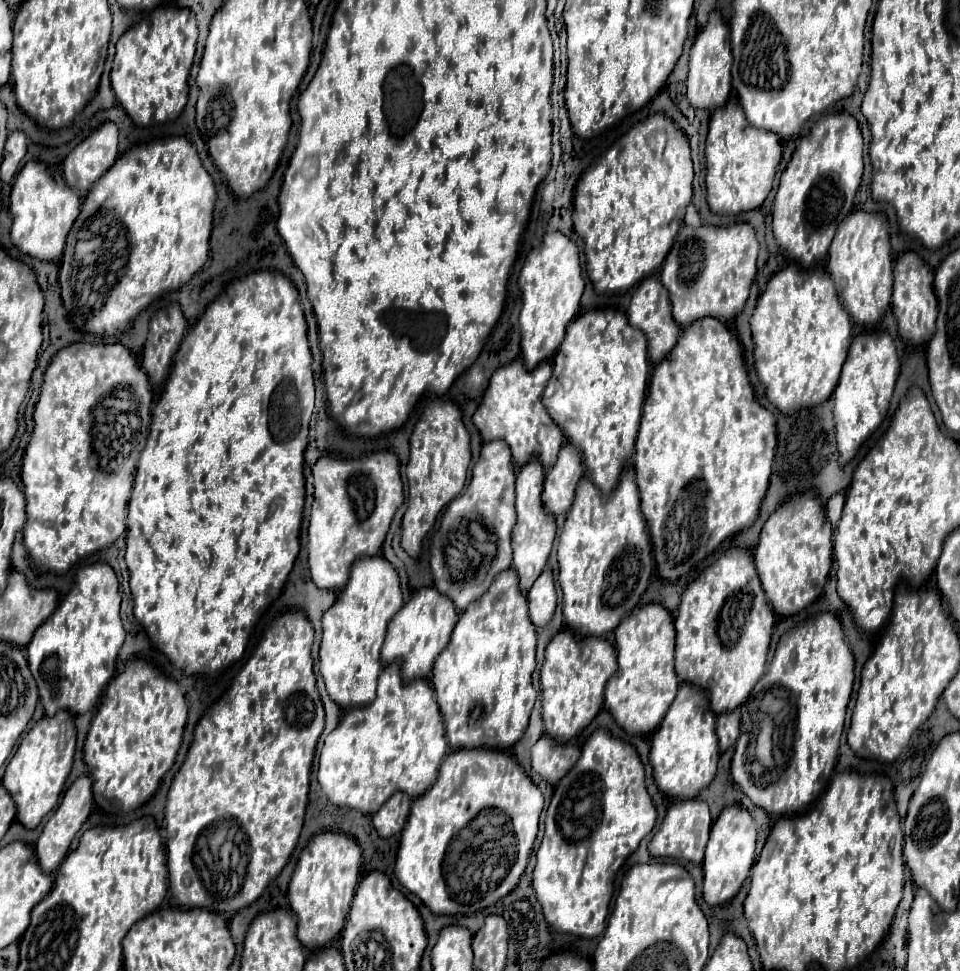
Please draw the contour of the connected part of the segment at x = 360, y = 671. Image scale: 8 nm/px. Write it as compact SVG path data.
M381 555L359 557L351 567L347 587L323 615L323 639L319 647L321 675L329 697L343 709L365 707L375 699L375 687L383 663L379 659L387 625L403 605L395 567Z

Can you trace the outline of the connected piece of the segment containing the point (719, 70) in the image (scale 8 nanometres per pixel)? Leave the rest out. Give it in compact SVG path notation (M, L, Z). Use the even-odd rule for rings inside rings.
M713 13L709 17L709 23L699 35L695 37L695 43L691 47L689 57L689 77L687 77L687 99L695 109L707 109L715 111L723 107L729 101L731 95L731 41L729 41L729 27L721 19L719 13Z

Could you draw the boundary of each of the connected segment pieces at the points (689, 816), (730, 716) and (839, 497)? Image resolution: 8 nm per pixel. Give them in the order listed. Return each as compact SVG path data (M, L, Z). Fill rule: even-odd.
M689 799L689 801L677 801L667 809L667 815L659 827L659 831L649 841L649 855L651 857L675 857L675 859L687 859L691 863L703 861L703 851L709 841L709 829L711 829L711 815L705 801Z
M729 711L723 715L717 715L717 737L721 751L727 751L731 745L735 745L739 737L739 723L741 723L741 711Z
M837 493L837 495L833 495L833 497L827 501L827 519L831 521L831 525L837 525L837 523L839 523L843 505L845 505L845 495L843 495L843 493Z

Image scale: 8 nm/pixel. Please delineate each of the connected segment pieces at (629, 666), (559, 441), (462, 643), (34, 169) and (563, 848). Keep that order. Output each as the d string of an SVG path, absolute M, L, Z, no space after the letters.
M649 603L637 615L629 615L615 629L619 669L605 685L605 707L629 735L651 733L671 707L679 677L673 669L675 625L669 611L659 603Z
M515 359L493 373L485 397L473 415L473 425L479 429L485 443L503 439L511 447L513 465L517 469L529 463L531 457L537 457L543 463L545 471L549 471L555 465L557 453L563 445L563 435L559 427L555 427L553 419L547 415L547 409L541 401L541 393L549 377L551 365L547 361L539 363L539 367L535 367L533 371L527 371L523 359Z
M507 569L503 571L503 575L495 577L495 583L491 583L483 599L479 599L477 603L473 603L473 607L467 607L467 611L459 615L449 645L435 661L431 681L445 721L445 735L451 749L489 747L505 751L523 737L529 725L529 713L537 697L537 691L531 685L531 675L537 665L535 645L537 631L527 613L527 597L519 591L517 573L513 569Z
M29 161L19 171L9 195L9 213L13 219L11 243L29 257L55 263L63 253L67 233L71 231L71 225L77 219L79 209L81 209L81 199L77 191L67 187L65 183L55 181L47 165L39 161Z
M597 729L583 745L579 763L575 763L575 767L555 785L545 817L545 837L537 851L533 889L543 907L545 921L555 933L569 933L583 939L603 933L615 891L613 879L625 859L639 847L641 839L651 833L655 819L657 811L645 789L645 771L635 747L611 737L605 729Z

